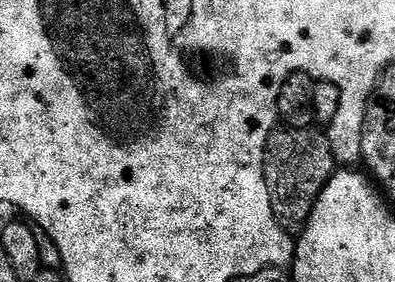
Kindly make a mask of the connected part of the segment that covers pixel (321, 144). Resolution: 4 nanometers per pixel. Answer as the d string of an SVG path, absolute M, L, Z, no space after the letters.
M278 127L265 141L265 177L273 213L281 229L297 238L305 231L315 202L335 171L333 147L324 131L312 128Z

